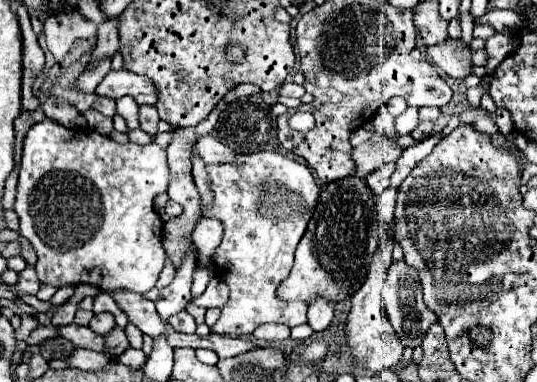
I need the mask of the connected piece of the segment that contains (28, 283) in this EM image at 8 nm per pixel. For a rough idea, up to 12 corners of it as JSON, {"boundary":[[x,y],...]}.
{"boundary":[[33,267],[19,273],[17,291],[35,295],[39,281]]}

